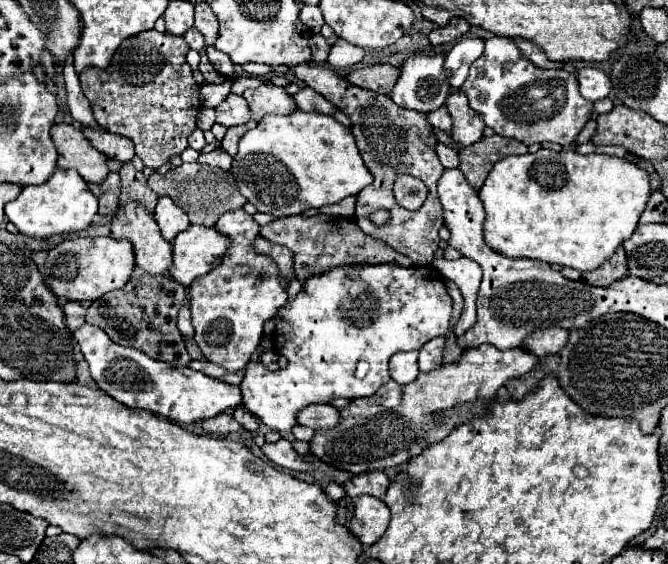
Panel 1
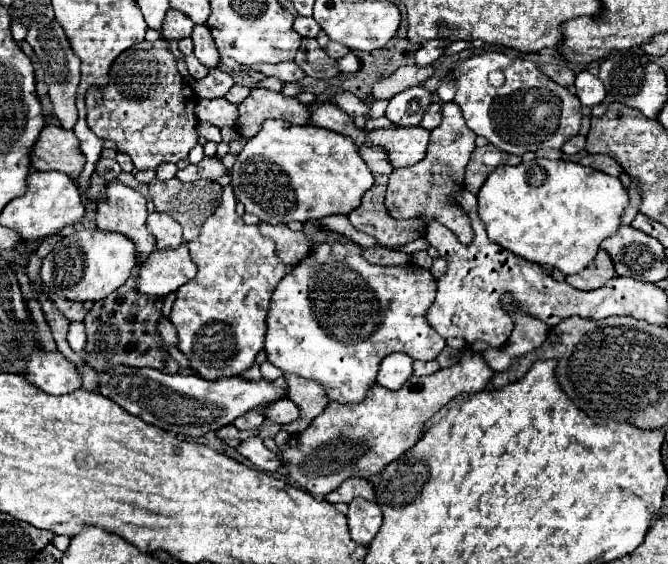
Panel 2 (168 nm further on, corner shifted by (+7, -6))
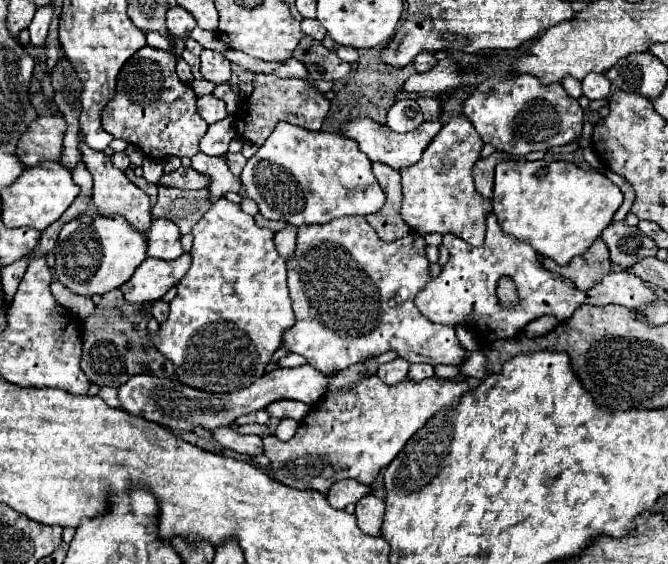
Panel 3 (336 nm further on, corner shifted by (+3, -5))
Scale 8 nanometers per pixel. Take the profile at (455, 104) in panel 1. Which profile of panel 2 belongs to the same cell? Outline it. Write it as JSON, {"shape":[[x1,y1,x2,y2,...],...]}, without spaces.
{"shape":[[456,102,442,104,442,124,430,132,430,144,428,154,422,162,410,166,410,168,398,168,390,174,388,190,386,190,386,208,394,218,414,218,422,216,424,220,440,220,444,226,456,232,460,242,472,240,472,228,470,218,462,214,460,206,450,204,448,194,464,190,464,166,470,160,476,134,466,126,460,106]]}

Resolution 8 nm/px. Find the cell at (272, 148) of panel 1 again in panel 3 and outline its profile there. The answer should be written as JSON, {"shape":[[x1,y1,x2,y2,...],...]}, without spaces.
{"shape":[[280,123,274,129,274,133,266,139,258,153,252,159,248,159,240,179,244,185,244,197,256,201,260,213,266,219,278,219,284,223,292,223,296,227,310,223,322,225,348,215,378,213,386,201,386,195,372,173,372,161,358,149,358,143,354,139,348,139,338,133,314,133,290,123]]}

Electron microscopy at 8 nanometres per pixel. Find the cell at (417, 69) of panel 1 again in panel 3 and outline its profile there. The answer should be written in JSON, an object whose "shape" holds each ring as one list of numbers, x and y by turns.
{"shape":[[402,99,392,105,388,111,388,127,396,133,408,133,414,131,424,121,422,111,414,99]]}

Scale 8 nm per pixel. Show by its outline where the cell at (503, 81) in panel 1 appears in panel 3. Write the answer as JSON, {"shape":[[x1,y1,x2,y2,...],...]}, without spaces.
{"shape":[[508,75,484,81,464,101,464,115,484,143,516,157,524,157,532,151,548,151,556,145,568,145,580,137,584,123,580,103,572,99,562,85,554,83,544,87,530,75]]}

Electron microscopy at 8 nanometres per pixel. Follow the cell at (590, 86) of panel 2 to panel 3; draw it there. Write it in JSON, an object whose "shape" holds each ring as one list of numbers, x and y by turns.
{"shape":[[590,73,582,81,584,95,594,101,594,99,606,99,610,95,610,81,602,73]]}

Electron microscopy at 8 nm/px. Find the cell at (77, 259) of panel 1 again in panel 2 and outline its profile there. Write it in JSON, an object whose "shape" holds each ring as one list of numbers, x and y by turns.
{"shape":[[76,230,72,236,62,238,42,258,42,282,48,292,58,294,72,302,96,302,118,290,136,266,134,242,122,234,102,230]]}

